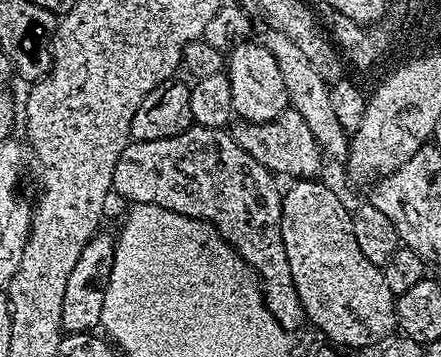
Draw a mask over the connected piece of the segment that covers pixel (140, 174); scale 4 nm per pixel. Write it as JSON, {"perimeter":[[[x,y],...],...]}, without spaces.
{"perimeter":[[[191,125],[185,131],[181,131],[175,137],[163,137],[159,141],[132,141],[123,149],[123,153],[119,153],[119,161],[115,161],[115,173],[113,174],[113,189],[114,196],[122,195],[125,199],[130,199],[136,205],[152,205],[154,207],[162,207],[168,211],[177,211],[181,215],[186,215],[192,219],[202,219],[205,223],[212,223],[213,228],[221,234],[222,239],[241,256],[244,263],[248,263],[253,268],[254,272],[259,276],[260,282],[263,284],[265,297],[265,305],[269,308],[269,312],[275,317],[284,331],[296,333],[301,326],[306,326],[307,320],[305,310],[299,301],[299,293],[293,284],[291,277],[291,265],[287,257],[287,249],[283,249],[283,237],[281,236],[281,201],[283,198],[283,187],[280,187],[278,176],[272,171],[268,171],[263,165],[259,165],[259,161],[255,161],[255,157],[251,157],[251,153],[247,153],[247,149],[243,149],[228,130],[222,128],[205,128],[198,125]]]}

